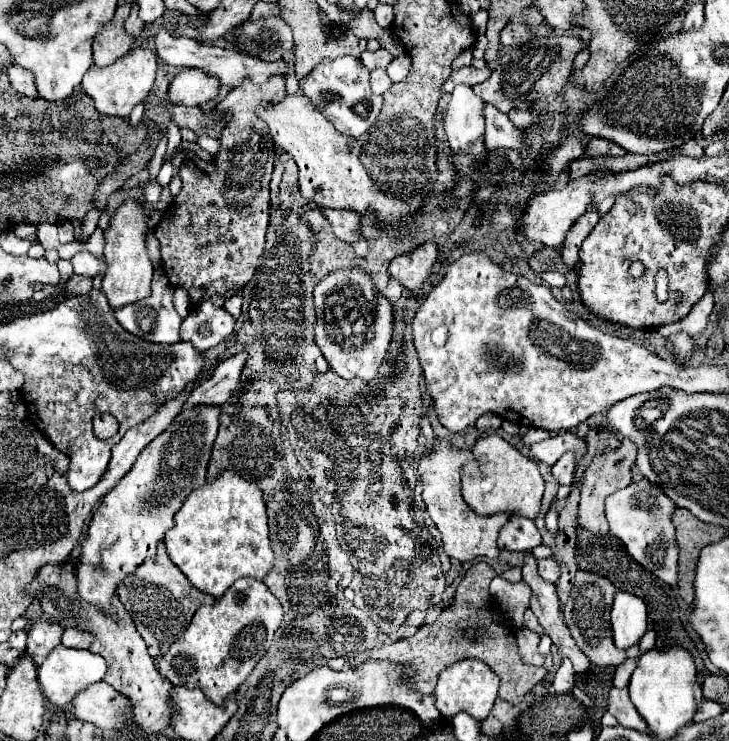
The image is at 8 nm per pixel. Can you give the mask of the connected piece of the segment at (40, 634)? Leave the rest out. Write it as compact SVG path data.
M37 621L31 625L27 635L27 653L33 657L33 661L39 665L47 659L47 655L61 645L63 627L47 621Z

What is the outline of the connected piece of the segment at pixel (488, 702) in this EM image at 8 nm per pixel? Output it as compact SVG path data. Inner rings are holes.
M463 659L463 661L453 663L439 675L439 681L435 687L435 699L437 699L435 705L445 719L451 719L455 713L465 711L473 719L483 721L489 715L489 711L497 699L497 691L499 691L499 677L493 671L489 671L489 667L485 667L485 663L481 663L477 659Z

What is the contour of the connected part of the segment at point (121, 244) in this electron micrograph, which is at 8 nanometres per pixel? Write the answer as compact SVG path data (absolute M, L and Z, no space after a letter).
M127 201L123 207L117 209L115 217L111 217L111 227L105 231L107 271L103 275L103 293L113 309L121 309L151 295L153 265L145 251L145 233L149 231L145 221L147 215L143 215L141 203Z

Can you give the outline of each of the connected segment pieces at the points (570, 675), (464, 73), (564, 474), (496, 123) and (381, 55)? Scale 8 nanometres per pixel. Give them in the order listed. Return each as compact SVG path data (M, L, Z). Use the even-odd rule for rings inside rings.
M567 657L561 661L561 667L557 669L557 675L553 679L553 687L559 694L569 693L575 687L575 671L573 671L571 661Z
M461 67L461 69L457 69L457 71L453 71L453 73L449 75L449 79L445 81L443 91L449 93L451 87L455 87L455 85L459 85L459 83L465 83L465 85L471 85L471 87L473 87L473 85L485 81L487 77L489 77L489 67L483 67L483 69Z
M567 451L553 467L551 473L561 485L571 485L573 483L573 471L575 471L575 453Z
M485 105L483 117L485 117L485 145L491 151L495 149L515 149L519 153L525 151L523 133L509 121L505 113L501 113L495 105Z
M379 49L379 51L375 51L375 53L369 53L369 51L363 51L361 53L361 61L363 61L363 65L369 69L369 71L373 71L373 69L377 69L377 67L387 67L387 63L391 61L393 57L389 55L389 53L385 53L383 49Z

